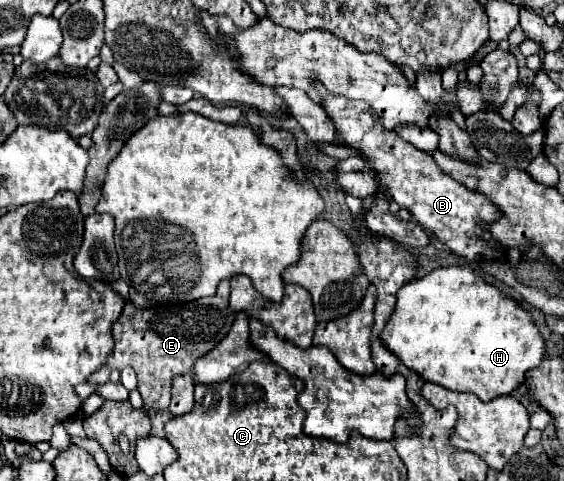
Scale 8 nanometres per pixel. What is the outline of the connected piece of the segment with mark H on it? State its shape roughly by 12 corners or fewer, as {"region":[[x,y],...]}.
{"region":[[470,267],[408,281],[380,341],[426,381],[512,393],[544,341]]}

